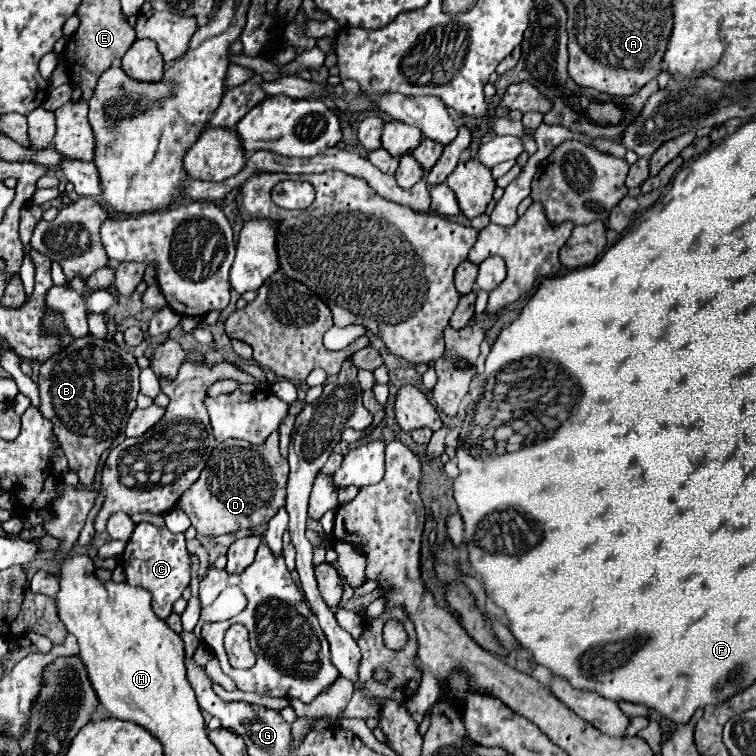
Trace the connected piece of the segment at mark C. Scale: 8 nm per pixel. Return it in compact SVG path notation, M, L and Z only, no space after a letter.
M139 522L123 552L123 570L129 586L141 586L151 592L153 610L165 620L171 614L175 600L179 600L183 590L189 587L189 558L183 534L171 534L165 526L157 528L149 522Z

